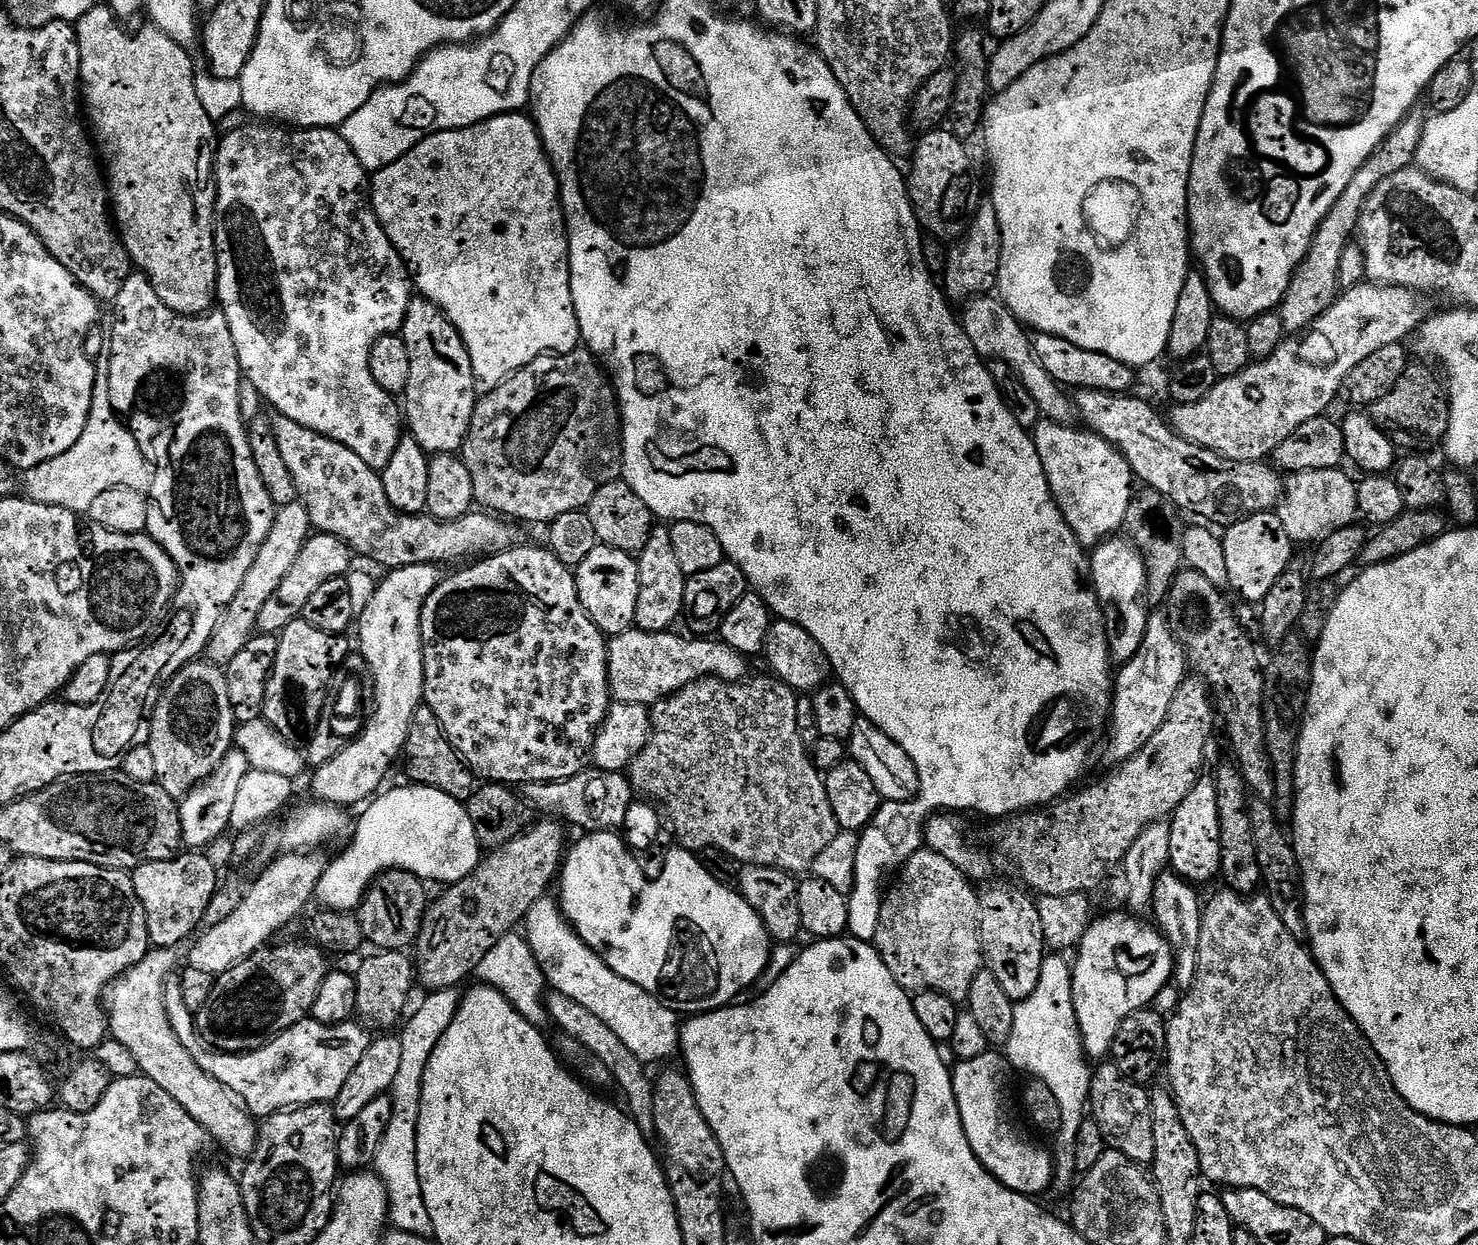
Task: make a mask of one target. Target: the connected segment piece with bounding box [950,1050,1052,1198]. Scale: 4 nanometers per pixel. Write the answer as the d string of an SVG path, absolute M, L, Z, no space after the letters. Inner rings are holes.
M989 1050L972 1060L960 1060L957 1068L951 1069L952 1095L958 1119L964 1127L968 1147L980 1159L980 1163L995 1176L1010 1192L1035 1198L1039 1192L1052 1188L1052 1160L1040 1148L1020 1140L1008 1116L1004 1113L1004 1068L1003 1055L995 1056Z

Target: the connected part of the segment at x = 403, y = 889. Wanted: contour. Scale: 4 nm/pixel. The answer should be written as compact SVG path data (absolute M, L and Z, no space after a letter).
M389 870L379 877L364 893L358 909L361 929L366 930L366 940L380 950L404 950L420 934L420 923L424 920L426 899L424 900L425 881L411 872Z

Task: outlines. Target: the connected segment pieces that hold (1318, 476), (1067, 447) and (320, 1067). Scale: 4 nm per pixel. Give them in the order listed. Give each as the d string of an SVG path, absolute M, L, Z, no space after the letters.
M1340 468L1310 470L1306 472L1306 480L1300 480L1300 484L1292 484L1285 479L1274 511L1293 545L1300 546L1307 540L1319 542L1338 530L1353 527L1358 520L1356 486L1357 481L1351 480Z
M1047 418L1034 428L1038 458L1042 458L1042 470L1052 491L1052 501L1060 507L1060 513L1085 549L1103 545L1112 532L1124 527L1126 510L1134 495L1132 468L1115 444L1106 442L1091 430L1067 428L1064 422Z
M315 1022L295 1024L293 1028L280 1036L275 1036L270 1043L254 1049L253 1052L225 1055L224 1061L220 1064L221 1070L225 1072L222 1084L233 1097L239 1098L243 1107L256 1118L267 1118L276 1112L291 1110L297 1106L328 1104L335 1101L342 1086L346 1086L346 1078L350 1078L350 1070L358 1066L360 1055L368 1049L370 1043L369 1037L364 1037L359 1032L361 1029L353 1024L352 1022L345 1022L339 1026Z

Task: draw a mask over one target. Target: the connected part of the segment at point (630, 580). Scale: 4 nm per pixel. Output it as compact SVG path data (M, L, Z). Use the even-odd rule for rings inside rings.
M597 546L590 550L585 560L575 569L576 593L584 613L605 637L620 636L629 631L636 622L638 604L638 563L629 553L617 548Z

